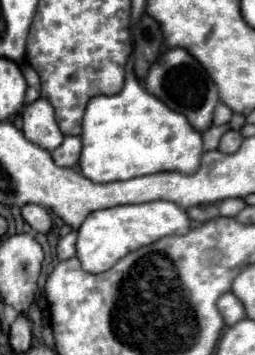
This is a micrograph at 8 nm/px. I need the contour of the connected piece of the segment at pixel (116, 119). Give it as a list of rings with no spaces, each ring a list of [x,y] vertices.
[[[132,57],[126,65],[124,88],[112,96],[94,96],[86,106],[80,134],[82,152],[78,160],[82,176],[92,182],[108,182],[164,170],[196,172],[204,152],[202,134],[196,132],[180,112],[172,112],[140,86],[133,72]]]

